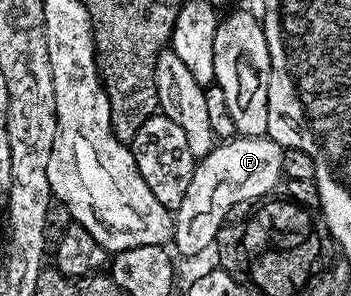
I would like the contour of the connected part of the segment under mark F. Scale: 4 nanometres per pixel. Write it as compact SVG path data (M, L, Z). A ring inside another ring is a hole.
M236 136L217 143L208 156L199 159L192 181L184 192L180 208L174 212L173 245L178 254L188 256L214 243L215 236L225 225L226 213L237 202L256 202L270 193L283 179L285 149L268 136L261 138Z

